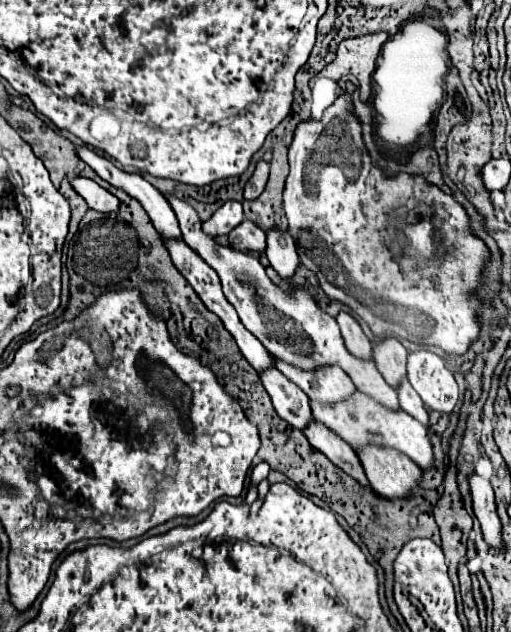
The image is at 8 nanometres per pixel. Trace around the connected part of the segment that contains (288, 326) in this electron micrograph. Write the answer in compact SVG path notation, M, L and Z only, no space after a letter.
M164 194L164 198L168 200L168 204L172 206L176 218L178 218L178 226L182 230L182 240L210 268L216 270L216 274L220 276L220 284L222 284L222 292L224 292L226 300L236 308L242 324L264 344L264 348L270 354L290 362L292 366L302 366L304 370L310 370L310 368L326 364L326 362L336 362L352 378L352 382L358 390L362 390L364 394L370 394L376 402L380 402L386 408L394 408L394 410L400 408L394 388L390 384L386 384L382 374L378 374L378 368L374 366L374 362L354 358L346 350L344 338L340 334L336 320L332 316L328 316L306 290L296 288L292 292L286 292L286 290L278 288L268 278L268 274L266 274L264 266L258 262L258 258L246 254L246 252L238 252L230 246L220 246L212 236L204 234L202 220L190 204L176 198L174 194Z

